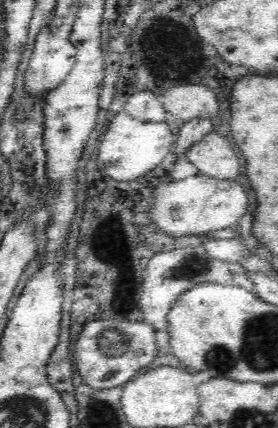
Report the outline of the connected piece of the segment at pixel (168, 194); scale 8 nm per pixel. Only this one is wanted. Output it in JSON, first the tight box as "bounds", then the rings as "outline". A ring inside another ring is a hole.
{"bounds":[150,173,248,238],"outline":[[[199,173],[182,181],[160,183],[160,187],[154,191],[150,219],[168,238],[202,235],[236,225],[238,219],[246,213],[246,205],[248,193],[238,181],[219,180]]]}

